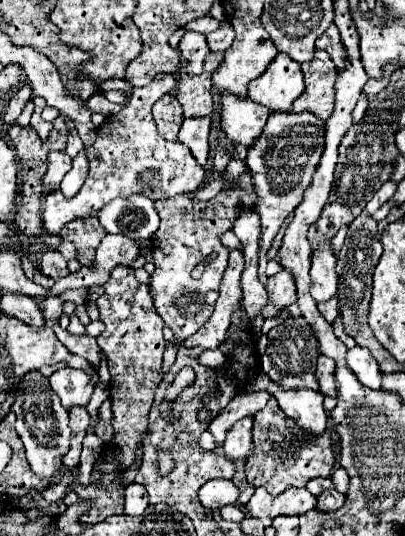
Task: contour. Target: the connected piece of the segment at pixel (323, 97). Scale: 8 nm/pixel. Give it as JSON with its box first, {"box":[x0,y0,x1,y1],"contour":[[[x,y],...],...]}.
{"box":[291,50,337,120],"contour":[[[315,50],[315,58],[309,64],[301,64],[303,76],[305,76],[305,92],[295,100],[291,112],[313,112],[317,118],[327,120],[333,112],[333,94],[335,94],[335,76],[337,68],[331,60],[331,56],[325,50]]]}

